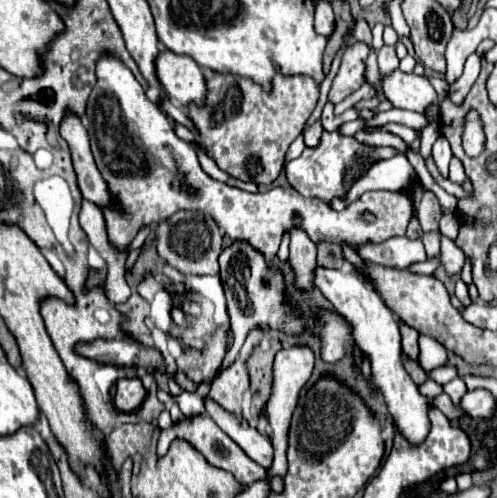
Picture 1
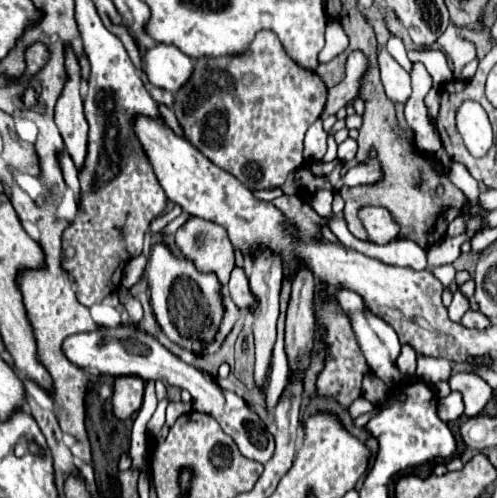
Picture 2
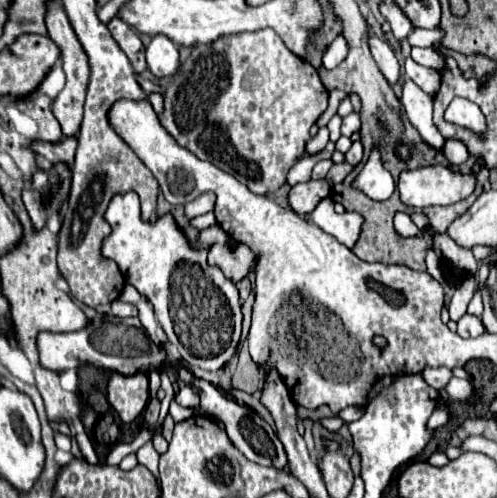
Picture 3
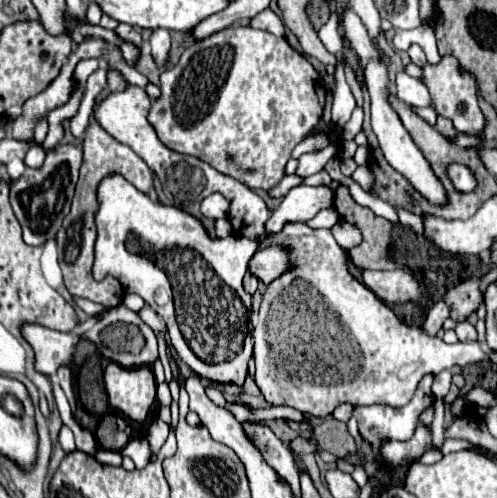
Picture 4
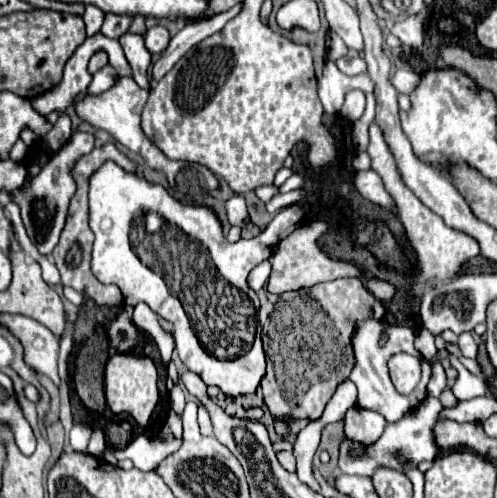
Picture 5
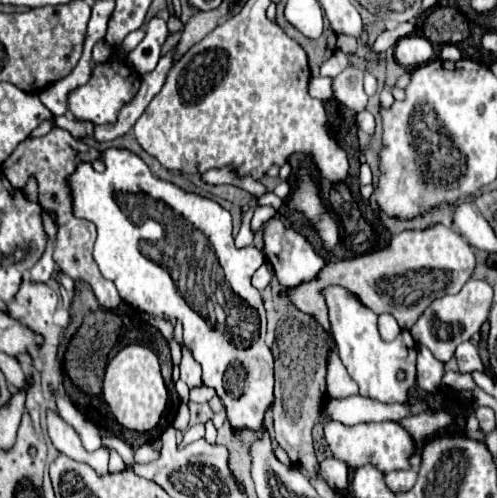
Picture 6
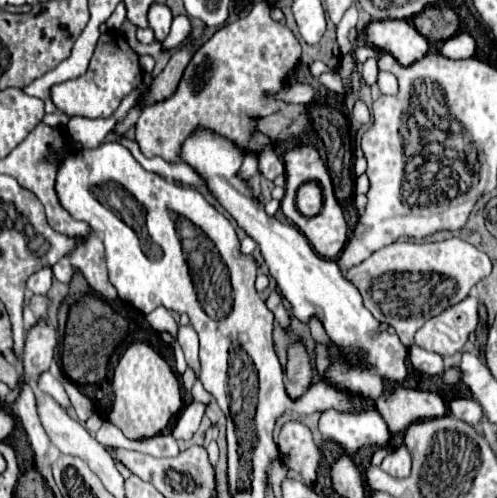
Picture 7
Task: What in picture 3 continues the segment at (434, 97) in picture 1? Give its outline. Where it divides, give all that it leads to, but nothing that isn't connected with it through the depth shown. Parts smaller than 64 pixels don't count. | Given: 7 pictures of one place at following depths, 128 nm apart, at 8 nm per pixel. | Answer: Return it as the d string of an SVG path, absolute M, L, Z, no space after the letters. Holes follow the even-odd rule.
M370 34L370 50L372 50L372 56L374 56L380 72L390 82L390 86L398 84L400 82L400 64L396 60L392 48L384 40L380 40L378 36Z

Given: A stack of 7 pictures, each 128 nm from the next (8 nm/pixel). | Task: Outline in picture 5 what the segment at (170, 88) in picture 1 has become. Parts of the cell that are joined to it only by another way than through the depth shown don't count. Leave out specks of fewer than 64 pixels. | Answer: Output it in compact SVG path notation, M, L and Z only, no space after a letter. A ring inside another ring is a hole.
M152 26L146 34L144 34L144 40L146 40L146 48L152 52L152 54L158 54L158 52L164 52L168 42L170 42L170 34L164 26Z

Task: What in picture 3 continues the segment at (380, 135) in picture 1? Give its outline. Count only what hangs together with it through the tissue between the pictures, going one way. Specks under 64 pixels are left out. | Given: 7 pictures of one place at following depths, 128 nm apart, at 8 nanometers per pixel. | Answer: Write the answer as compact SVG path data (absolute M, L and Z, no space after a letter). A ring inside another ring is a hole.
M352 142L350 150L348 150L344 156L346 156L346 162L348 162L348 164L356 166L356 164L362 160L362 144L360 144L360 142Z

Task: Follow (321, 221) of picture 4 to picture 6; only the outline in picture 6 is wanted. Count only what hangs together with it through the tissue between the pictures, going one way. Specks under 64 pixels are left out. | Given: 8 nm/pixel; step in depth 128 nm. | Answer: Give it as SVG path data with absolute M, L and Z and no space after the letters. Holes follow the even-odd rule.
M432 224L424 230L404 230L394 236L386 248L368 252L366 256L328 262L324 272L320 272L320 280L310 280L308 284L300 284L300 288L284 288L280 296L288 298L296 308L312 314L318 324L328 330L330 326L326 320L322 292L324 288L338 284L358 294L362 304L376 314L388 312L398 320L400 328L412 328L432 300L444 294L456 294L472 276L474 266L476 256L470 244L452 228L446 228L444 224Z

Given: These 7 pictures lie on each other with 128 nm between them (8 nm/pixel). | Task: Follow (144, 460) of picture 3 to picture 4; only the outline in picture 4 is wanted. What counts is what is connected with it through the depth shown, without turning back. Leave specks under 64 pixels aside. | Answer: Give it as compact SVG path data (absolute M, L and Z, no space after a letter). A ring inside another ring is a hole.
M154 420L154 422L150 424L150 428L148 428L148 436L146 436L148 442L150 442L150 452L152 452L150 462L156 460L158 450L160 450L160 446L164 444L164 440L168 438L168 434L170 434L170 428L168 428L168 424L166 424L164 420Z

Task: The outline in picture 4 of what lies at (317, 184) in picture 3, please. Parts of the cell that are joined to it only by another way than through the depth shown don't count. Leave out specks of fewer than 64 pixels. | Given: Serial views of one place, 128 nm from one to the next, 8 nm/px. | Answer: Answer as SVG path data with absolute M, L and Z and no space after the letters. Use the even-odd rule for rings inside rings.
M296 186L266 222L268 232L280 232L286 222L308 222L320 210L332 208L334 192L328 186Z

